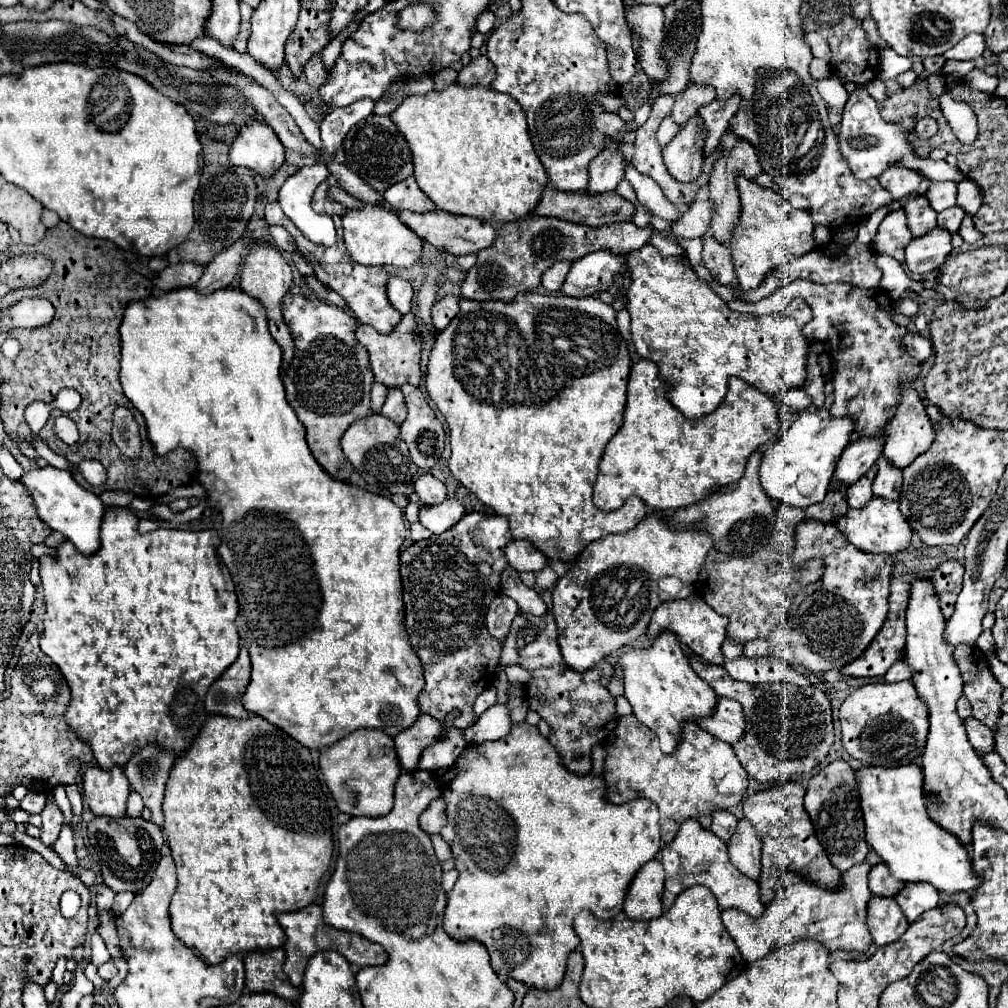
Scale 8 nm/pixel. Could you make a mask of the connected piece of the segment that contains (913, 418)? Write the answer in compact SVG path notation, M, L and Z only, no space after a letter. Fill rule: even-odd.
M899 383L901 387L901 401L895 409L893 419L887 423L887 431L885 431L885 457L895 463L895 467L907 467L907 463L911 463L919 453L927 451L935 439L935 431L933 431L933 423L925 411L923 399L919 397L917 389L913 383Z

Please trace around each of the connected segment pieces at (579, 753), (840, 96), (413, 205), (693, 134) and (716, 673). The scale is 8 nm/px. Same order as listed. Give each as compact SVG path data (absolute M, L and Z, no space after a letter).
M545 589L539 595L545 601L549 613L543 619L531 619L539 629L537 641L519 649L519 655L521 655L519 665L523 665L525 669L529 669L533 673L531 681L527 683L525 699L527 699L529 707L533 711L537 711L553 727L549 741L559 751L563 765L573 773L589 773L593 743L605 739L613 731L611 725L615 725L615 721L617 721L615 719L615 697L607 691L607 683L613 677L615 661L611 659L611 663L609 663L607 659L603 659L603 663L599 663L599 667L585 671L585 673L571 671L571 667L567 667L567 663L563 663L563 657L559 653L557 625L555 625L553 613L551 613L551 609L553 609L551 591Z
M827 77L827 79L819 79L817 81L817 91L821 95L821 99L827 105L827 113L829 113L829 121L833 125L839 123L841 113L843 113L843 105L849 99L849 93L845 91L843 83L839 83L839 79L835 77Z
M407 177L405 181L391 185L383 193L383 199L391 209L397 209L397 211L407 209L413 213L425 213L435 209L435 203L419 189L415 177Z
M693 115L675 135L675 139L663 147L663 159L671 175L679 181L697 179L703 165L703 129L699 115Z
M691 655L689 661L693 671L705 679L719 697L729 697L743 705L747 729L743 739L733 743L733 749L749 777L757 783L789 781L811 773L825 761L833 747L833 717L827 695L815 685L797 687L787 683L763 683L755 685L755 695L751 695L751 683L729 677L723 665L707 663L699 655Z

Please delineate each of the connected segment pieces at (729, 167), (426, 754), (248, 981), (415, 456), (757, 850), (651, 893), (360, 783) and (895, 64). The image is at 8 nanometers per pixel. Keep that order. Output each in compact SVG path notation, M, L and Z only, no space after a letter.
M735 139L735 143L719 153L719 159L715 161L711 175L709 175L709 193L713 203L713 219L711 219L711 231L719 243L731 235L731 227L735 225L735 219L739 215L739 191L735 185L735 175L743 173L747 179L755 179L761 173L759 157L751 143L743 143L743 139Z
M454 710L446 716L447 737L439 739L437 743L429 745L423 751L421 761L419 761L419 769L427 769L427 771L449 769L455 763L455 759L459 757L459 753L463 751L463 747L467 747L463 731L452 725L455 716L459 716L459 714L459 710Z
M283 947L277 949L263 949L251 951L243 957L245 961L245 985L251 993L275 993L283 999L295 1001L299 997L299 987L289 983L289 977L283 973L285 951Z
M401 387L407 403L407 419L401 425L401 439L411 451L411 459L421 469L431 469L443 453L445 431L435 411L429 407L419 387Z
M741 819L737 825L735 835L727 843L729 857L735 857L737 869L753 881L759 881L761 873L761 839L757 831Z
M657 859L645 863L633 877L623 911L631 919L655 919L661 915L663 867Z
M357 729L321 751L319 767L339 811L355 817L381 817L393 807L393 787L401 773L393 739L383 731Z
M887 49L883 55L881 55L881 71L879 71L879 77L883 81L889 81L893 77L897 77L899 73L911 69L911 59L907 57L899 57L897 53L893 53L891 49Z

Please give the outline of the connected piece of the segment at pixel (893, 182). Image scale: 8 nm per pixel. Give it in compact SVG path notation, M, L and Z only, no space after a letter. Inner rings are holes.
M893 163L879 175L879 183L893 195L893 199L903 199L917 193L921 175L903 163Z

